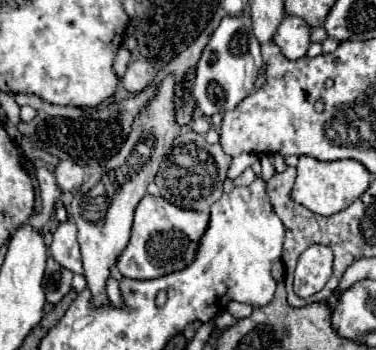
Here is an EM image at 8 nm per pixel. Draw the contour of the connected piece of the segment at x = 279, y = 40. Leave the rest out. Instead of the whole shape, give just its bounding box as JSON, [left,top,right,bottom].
[273,16,311,60]

